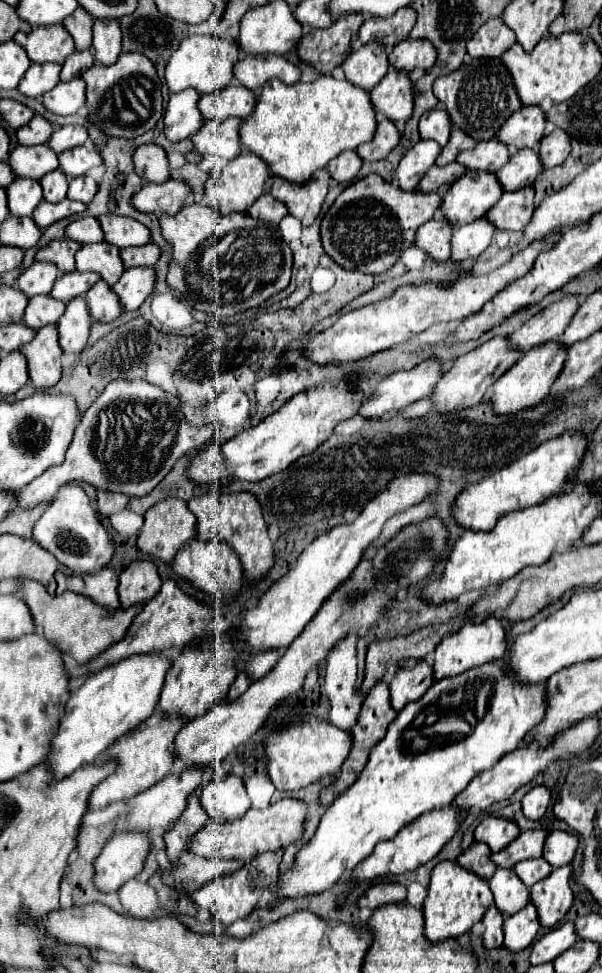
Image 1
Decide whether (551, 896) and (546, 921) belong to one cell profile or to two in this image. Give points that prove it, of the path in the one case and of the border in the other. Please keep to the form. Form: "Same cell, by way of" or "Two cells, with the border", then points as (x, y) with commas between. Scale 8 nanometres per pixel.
Same cell, by way of (543, 908)

